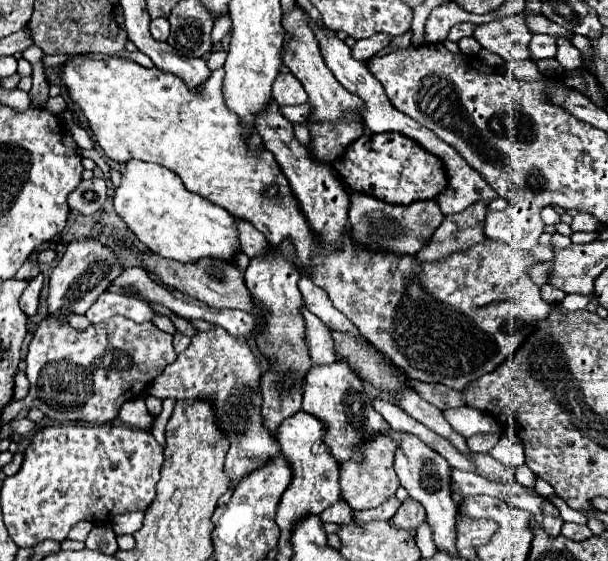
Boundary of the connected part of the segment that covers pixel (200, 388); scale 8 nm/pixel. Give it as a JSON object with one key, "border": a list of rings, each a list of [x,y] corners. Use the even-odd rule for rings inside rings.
{"border":[[[223,327],[197,331],[191,339],[191,345],[177,357],[177,361],[167,365],[165,371],[151,383],[149,395],[157,399],[173,397],[177,401],[197,397],[211,399],[219,427],[231,441],[225,471],[233,483],[239,483],[281,451],[277,439],[271,437],[261,425],[259,363],[247,341],[243,337],[231,337]]]}

